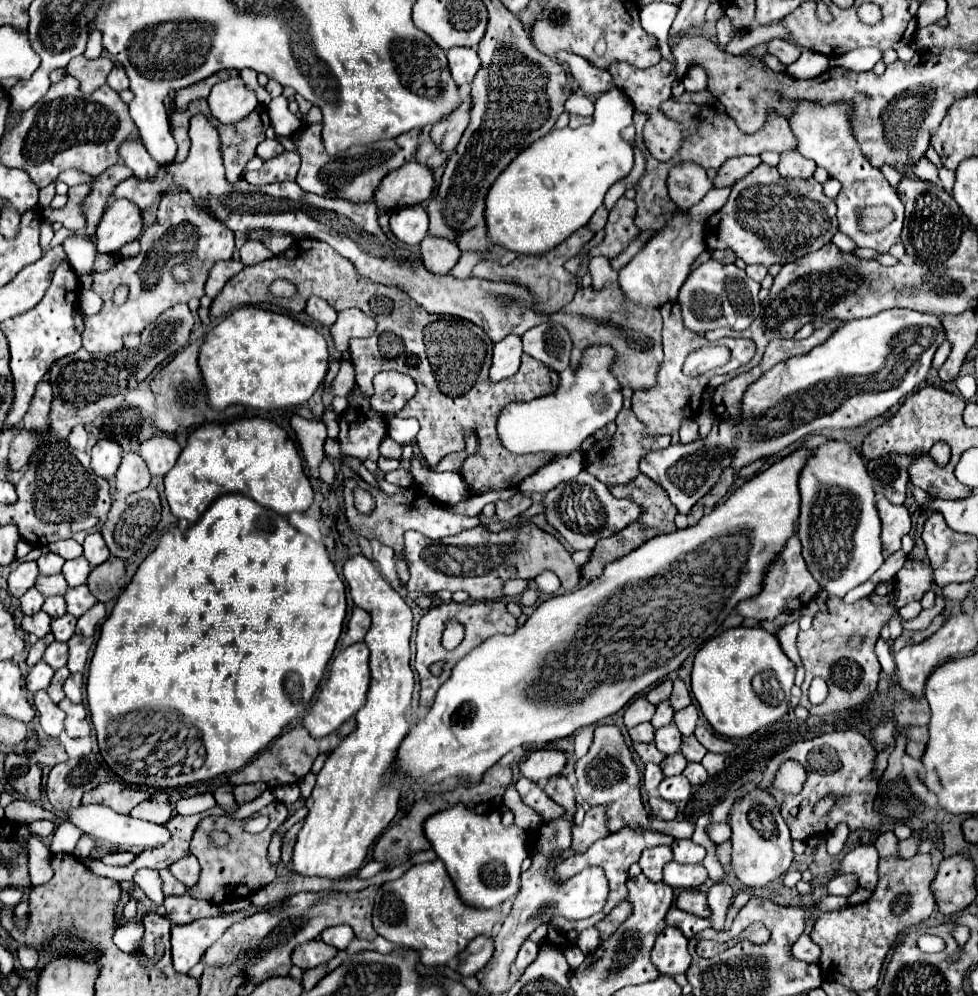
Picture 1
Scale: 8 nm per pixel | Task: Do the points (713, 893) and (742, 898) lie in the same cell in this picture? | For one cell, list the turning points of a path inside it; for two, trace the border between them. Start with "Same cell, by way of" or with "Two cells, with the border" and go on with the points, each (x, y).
Two cells, with the border (725, 932), (727, 912), (729, 906), (731, 905), (731, 902), (733, 901), (733, 897)

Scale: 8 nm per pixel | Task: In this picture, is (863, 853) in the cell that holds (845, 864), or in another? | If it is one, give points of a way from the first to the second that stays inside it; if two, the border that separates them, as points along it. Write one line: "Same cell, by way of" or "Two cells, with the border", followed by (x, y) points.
Same cell, by way of (854, 859)

